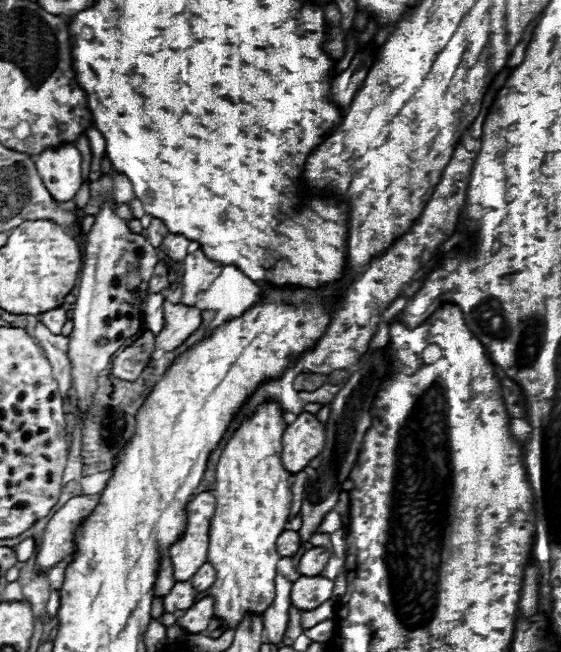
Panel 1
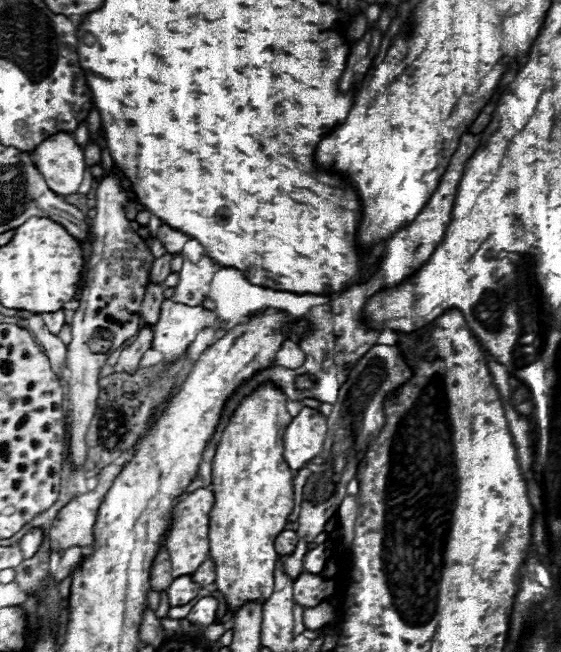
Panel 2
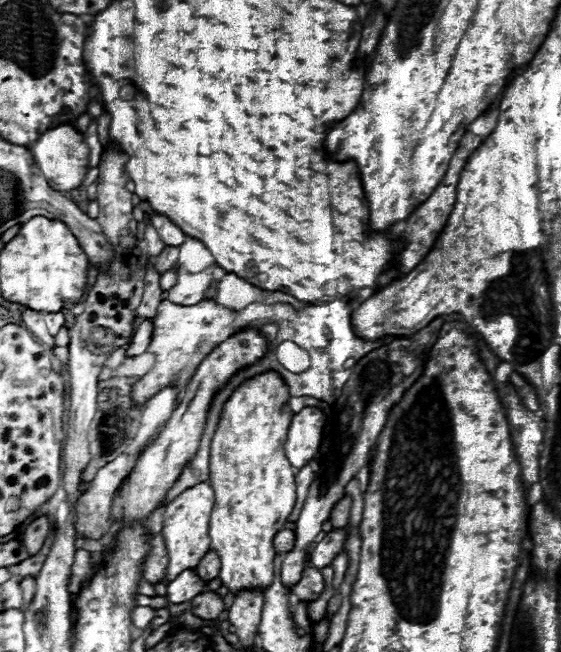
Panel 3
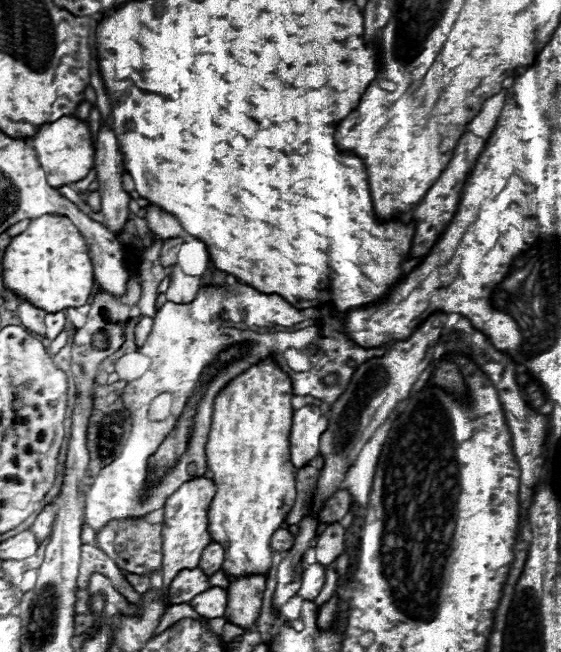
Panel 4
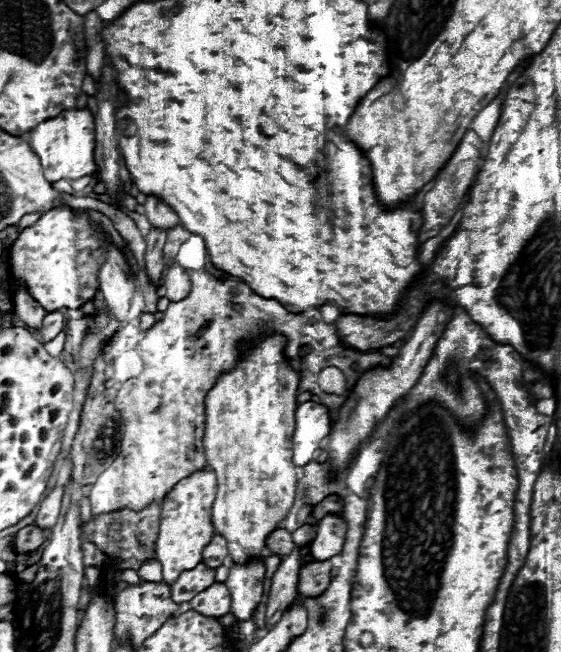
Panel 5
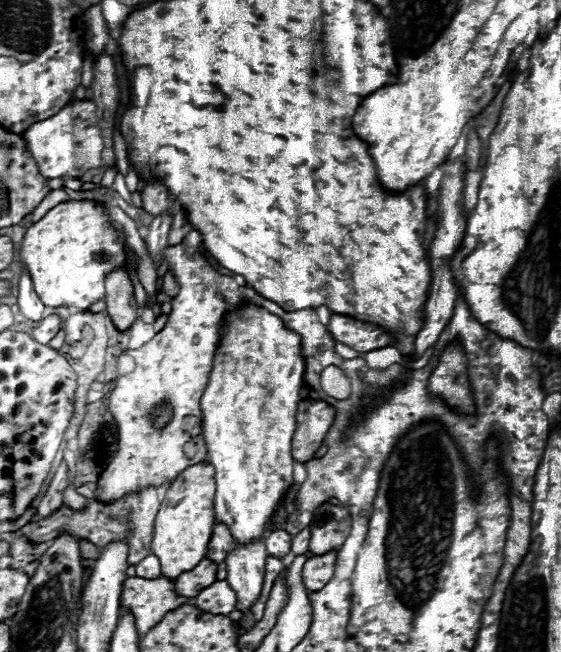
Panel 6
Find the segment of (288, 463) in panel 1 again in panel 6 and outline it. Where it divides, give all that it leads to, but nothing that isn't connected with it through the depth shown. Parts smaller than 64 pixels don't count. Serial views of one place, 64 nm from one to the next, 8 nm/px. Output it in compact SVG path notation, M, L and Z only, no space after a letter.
M302 400L298 404L298 426L292 436L292 456L296 462L308 462L322 446L332 422L334 408L322 400Z

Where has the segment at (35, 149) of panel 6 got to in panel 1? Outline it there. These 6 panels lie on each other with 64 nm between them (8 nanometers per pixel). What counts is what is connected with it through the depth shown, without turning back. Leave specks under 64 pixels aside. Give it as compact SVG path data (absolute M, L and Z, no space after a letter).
M72 144L58 150L44 150L38 160L34 160L46 190L56 202L68 202L78 194L82 186L80 162L82 156Z

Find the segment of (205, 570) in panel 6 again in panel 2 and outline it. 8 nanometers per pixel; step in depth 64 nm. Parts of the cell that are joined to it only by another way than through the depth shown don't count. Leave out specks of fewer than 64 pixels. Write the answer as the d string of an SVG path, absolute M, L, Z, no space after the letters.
M180 576L172 582L172 586L168 588L168 604L170 606L184 606L190 600L194 600L200 592L200 586L192 580L192 576Z

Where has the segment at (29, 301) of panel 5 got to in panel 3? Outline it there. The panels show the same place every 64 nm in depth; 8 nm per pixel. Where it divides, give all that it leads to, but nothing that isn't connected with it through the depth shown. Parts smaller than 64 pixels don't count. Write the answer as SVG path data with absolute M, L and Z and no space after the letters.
M26 308L26 310L24 310L22 320L24 320L26 328L28 328L28 330L30 330L30 332L32 332L32 334L42 342L42 344L46 344L50 350L54 350L54 348L56 348L54 336L50 336L50 334L48 334L48 330L46 330L44 314L42 314L42 312L36 312L36 310Z

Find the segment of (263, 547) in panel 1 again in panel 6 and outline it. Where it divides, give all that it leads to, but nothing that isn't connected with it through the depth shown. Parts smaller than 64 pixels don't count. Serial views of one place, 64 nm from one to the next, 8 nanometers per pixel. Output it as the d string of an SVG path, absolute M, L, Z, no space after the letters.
M256 306L238 312L236 320L228 322L222 330L222 344L214 360L210 382L202 394L200 408L208 462L216 470L214 518L228 526L234 544L246 546L248 542L264 538L266 524L272 522L276 506L294 484L292 434L296 430L296 408L304 380L304 362L300 358L298 342L300 336L284 328L278 316Z

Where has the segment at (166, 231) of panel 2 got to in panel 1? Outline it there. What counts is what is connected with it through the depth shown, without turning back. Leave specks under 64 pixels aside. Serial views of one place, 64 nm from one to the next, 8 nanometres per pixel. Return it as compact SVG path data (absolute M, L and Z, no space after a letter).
M166 234L162 240L162 252L172 260L172 262L182 262L188 256L188 240L184 236L176 234Z

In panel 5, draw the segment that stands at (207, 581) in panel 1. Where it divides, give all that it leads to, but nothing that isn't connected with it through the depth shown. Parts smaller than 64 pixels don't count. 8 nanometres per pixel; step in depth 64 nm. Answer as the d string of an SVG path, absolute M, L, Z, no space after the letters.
M214 534L212 542L204 548L204 554L202 554L202 562L208 566L208 568L218 568L226 562L228 558L228 546L226 546L226 540L218 534Z

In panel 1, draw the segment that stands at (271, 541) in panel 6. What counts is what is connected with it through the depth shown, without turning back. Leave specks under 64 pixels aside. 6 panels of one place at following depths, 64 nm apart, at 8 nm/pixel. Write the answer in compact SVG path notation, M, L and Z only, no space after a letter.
M284 530L280 536L278 536L278 540L276 540L276 552L282 556L282 558L290 558L290 556L294 556L296 552L298 552L298 548L300 548L300 534L298 532L294 532L294 530Z

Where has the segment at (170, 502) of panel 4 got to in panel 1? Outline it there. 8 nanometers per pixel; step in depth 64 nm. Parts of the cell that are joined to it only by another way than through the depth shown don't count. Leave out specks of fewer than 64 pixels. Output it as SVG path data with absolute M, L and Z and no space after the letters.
M212 492L196 494L188 504L188 528L186 534L168 550L178 582L190 580L196 570L206 564L208 554L208 530L214 516L216 498Z

